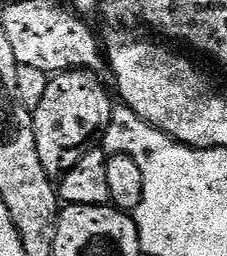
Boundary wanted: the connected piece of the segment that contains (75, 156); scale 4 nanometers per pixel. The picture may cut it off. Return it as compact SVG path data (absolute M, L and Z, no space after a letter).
M75 69L53 73L48 80L42 104L32 115L34 140L38 144L38 160L46 168L49 178L59 180L64 177L88 150L101 145L112 122L113 95L99 82L100 78L90 70Z

